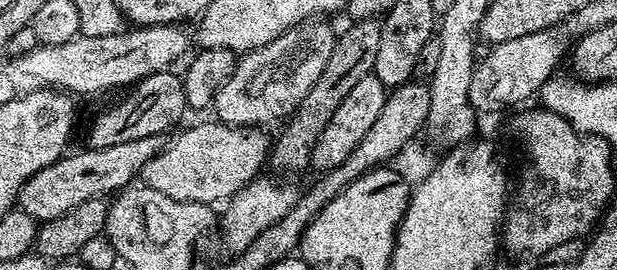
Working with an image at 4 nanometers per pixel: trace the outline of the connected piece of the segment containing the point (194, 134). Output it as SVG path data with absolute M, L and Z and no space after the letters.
M210 122L199 123L181 132L175 140L172 138L165 150L145 165L142 182L157 189L157 193L165 193L165 197L173 197L173 201L219 205L219 202L230 201L246 183L253 181L264 170L269 159L268 132L258 127L230 127L228 123Z

